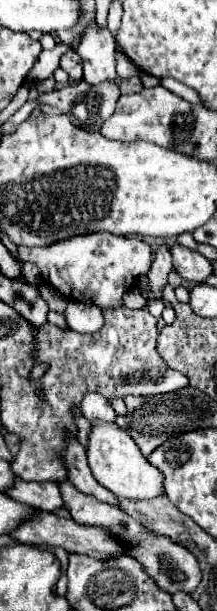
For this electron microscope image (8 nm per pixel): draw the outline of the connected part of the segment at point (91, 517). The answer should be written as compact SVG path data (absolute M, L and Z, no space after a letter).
M61 482L61 492L63 492L63 500L65 500L65 508L71 512L73 520L79 522L79 524L91 524L91 526L105 526L109 528L115 536L119 536L121 540L125 540L129 544L129 554L133 558L137 558L145 568L147 568L147 574L161 584L161 588L167 588L167 592L177 592L177 590L183 590L183 592L193 592L195 586L201 582L201 570L199 570L199 564L195 560L195 556L191 556L191 552L187 552L187 548L183 548L181 544L175 544L171 540L167 540L167 536L159 536L159 534L153 534L149 530L145 530L139 522L135 522L127 512L115 508L115 506L109 506L109 504L103 504L103 502L97 502L95 498L91 496L83 496L81 492L77 492L73 488L71 482Z

